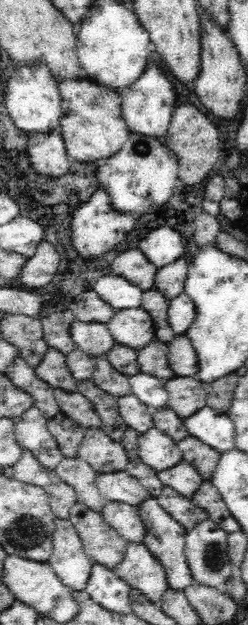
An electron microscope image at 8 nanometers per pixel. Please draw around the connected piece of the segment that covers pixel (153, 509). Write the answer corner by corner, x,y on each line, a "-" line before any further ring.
149,496
149,498
144,499
137,506
137,512
146,528
143,543
166,570
168,588
184,591
187,586
191,586
194,582
184,549
188,530
183,528
174,518
171,518
171,515
166,510
163,510
163,507
158,503
157,497

